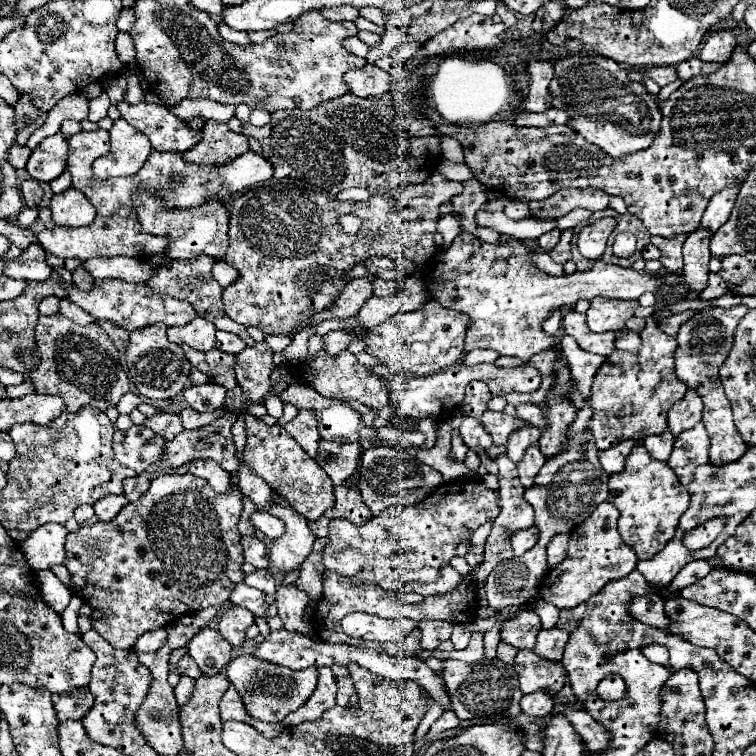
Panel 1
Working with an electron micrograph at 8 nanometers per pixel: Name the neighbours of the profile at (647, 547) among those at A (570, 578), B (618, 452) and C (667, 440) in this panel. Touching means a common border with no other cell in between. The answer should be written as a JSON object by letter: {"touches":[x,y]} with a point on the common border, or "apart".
{"A":{"touches":[619,532]},"B":{"touches":[624,461]},"C":{"touches":[651,454]}}

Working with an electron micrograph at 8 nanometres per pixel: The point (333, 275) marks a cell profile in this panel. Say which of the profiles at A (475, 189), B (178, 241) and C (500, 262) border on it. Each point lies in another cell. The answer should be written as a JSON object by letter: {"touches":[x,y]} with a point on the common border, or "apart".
{"A":{"touches":[458,193]},"B":{"touches":[228,236]},"C":{"touches":[431,256]}}

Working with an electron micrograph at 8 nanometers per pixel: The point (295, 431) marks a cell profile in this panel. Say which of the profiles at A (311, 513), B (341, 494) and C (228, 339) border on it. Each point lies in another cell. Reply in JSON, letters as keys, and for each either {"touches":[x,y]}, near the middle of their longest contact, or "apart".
{"A":{"touches":[298,443]},"B":"apart","C":"apart"}

